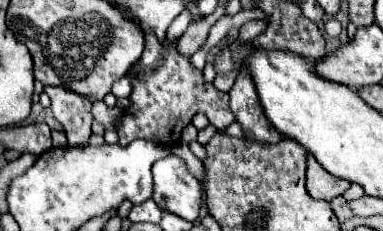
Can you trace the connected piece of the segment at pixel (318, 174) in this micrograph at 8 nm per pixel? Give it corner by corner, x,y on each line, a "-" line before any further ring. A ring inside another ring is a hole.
307,153
307,191
313,199
331,201
337,195
343,195
349,187
351,187
349,181
333,177
321,165
317,165
311,153

